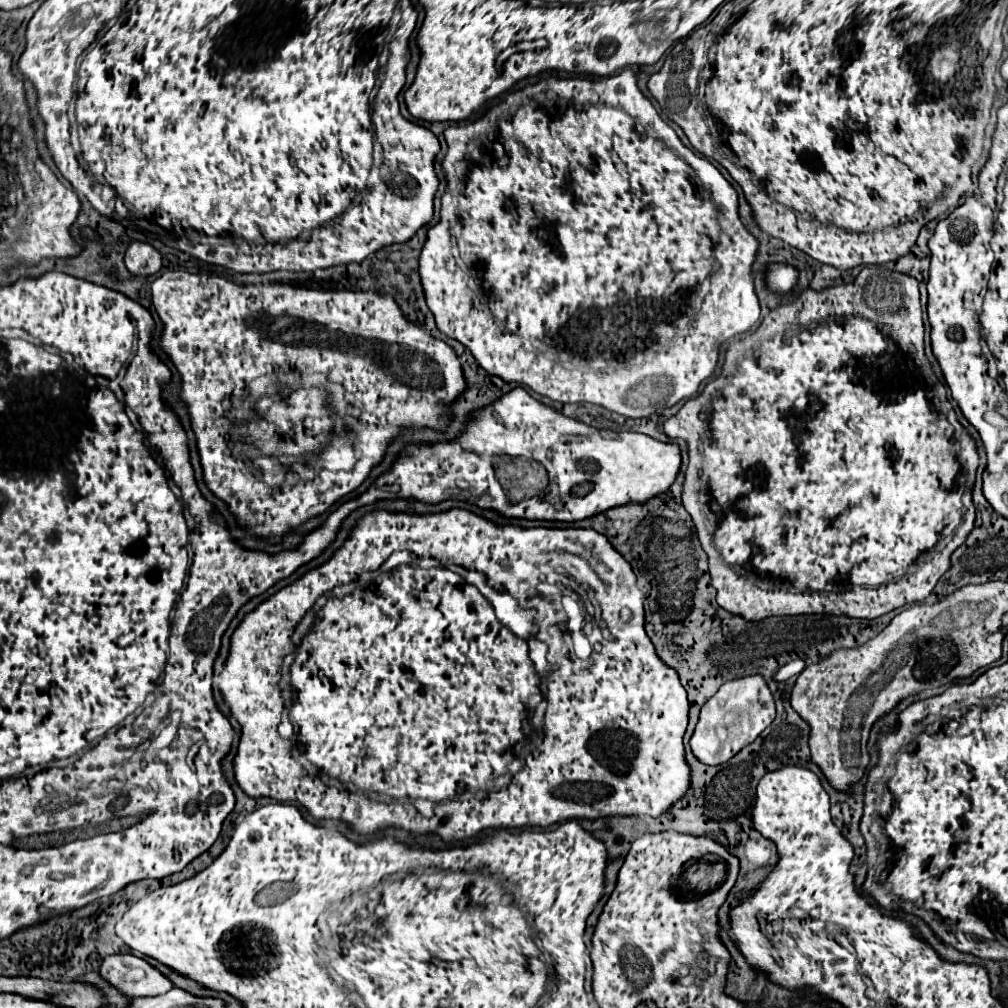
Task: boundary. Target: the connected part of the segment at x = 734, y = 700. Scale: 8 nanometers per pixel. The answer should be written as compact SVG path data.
M762 674L730 680L722 684L720 690L702 706L700 720L696 724L694 736L690 738L690 748L694 756L708 766L728 762L736 752L754 742L756 736L766 726L770 726L774 716L776 716L774 698Z

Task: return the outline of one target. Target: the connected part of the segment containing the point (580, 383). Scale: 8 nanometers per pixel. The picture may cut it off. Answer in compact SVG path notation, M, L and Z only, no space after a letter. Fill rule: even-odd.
M624 70L597 82L577 76L544 78L534 86L512 92L502 104L490 108L476 122L448 126L444 130L444 138L448 142L448 154L444 156L448 190L442 196L440 222L428 230L426 244L420 252L420 276L426 304L436 318L438 330L448 338L462 342L488 374L500 376L506 382L516 382L552 398L554 402L590 402L628 418L642 418L656 412L656 408L670 408L680 400L694 396L700 384L714 374L718 366L720 344L732 336L748 332L750 326L758 320L760 304L758 296L754 294L754 282L750 276L750 266L754 262L758 244L756 238L750 236L738 220L738 192L706 158L686 148L674 130L662 122L652 102L638 90L632 70ZM450 240L458 240L460 260L464 264L460 264L452 254ZM712 246L714 264L718 266L710 276L710 292L702 302L702 308L692 314L690 296L694 286L700 284L712 270Z

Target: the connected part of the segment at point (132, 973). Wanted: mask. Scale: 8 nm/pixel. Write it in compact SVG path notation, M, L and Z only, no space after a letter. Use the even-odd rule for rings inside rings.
M112 954L104 958L100 974L130 998L158 996L174 988L168 976L134 954Z

